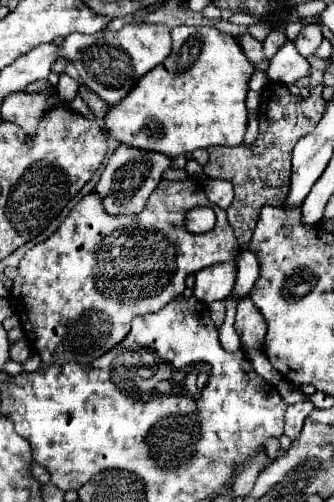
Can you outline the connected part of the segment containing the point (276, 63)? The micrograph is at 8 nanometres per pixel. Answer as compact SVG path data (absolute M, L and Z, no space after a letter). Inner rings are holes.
M286 43L272 59L266 75L272 81L280 81L286 85L292 85L300 79L300 75L306 75L306 59L298 55L294 43Z

